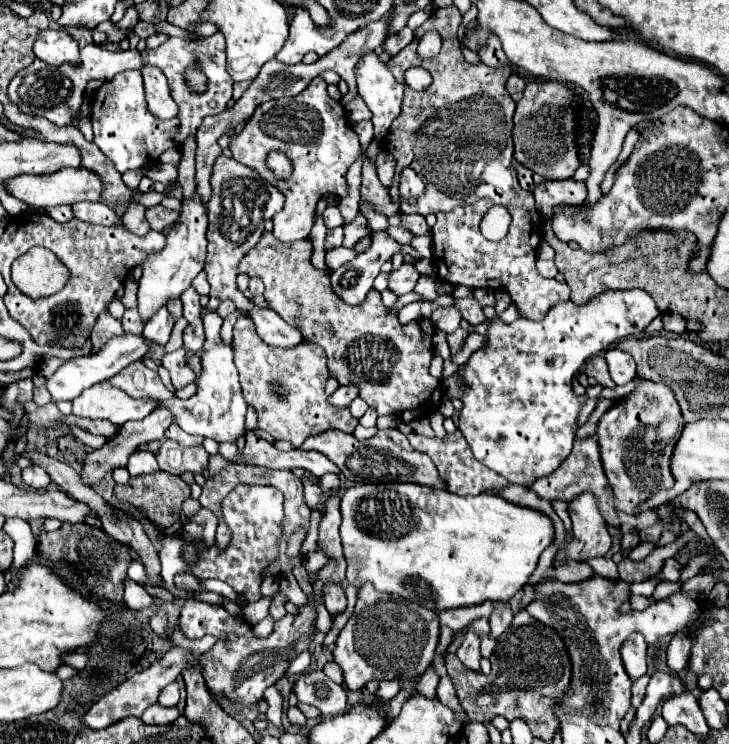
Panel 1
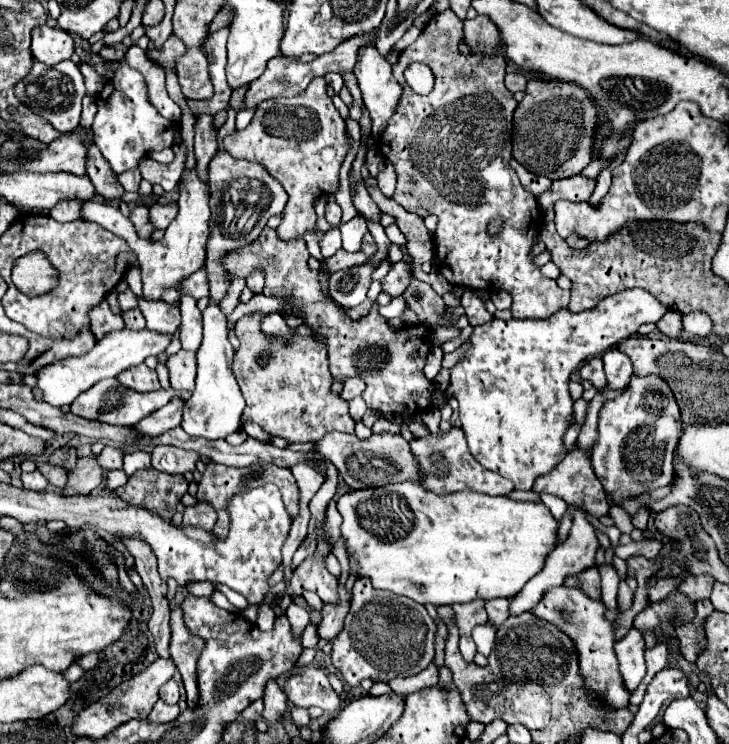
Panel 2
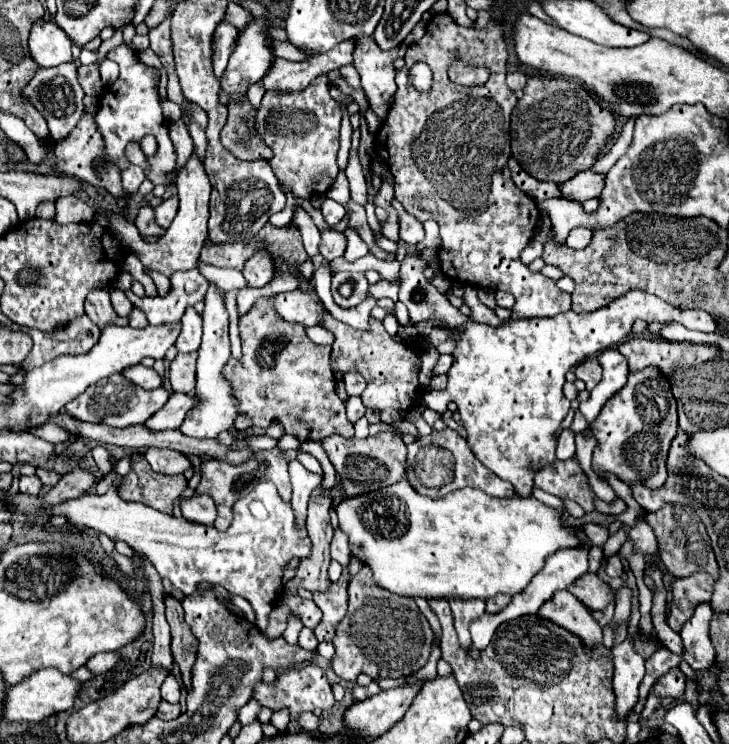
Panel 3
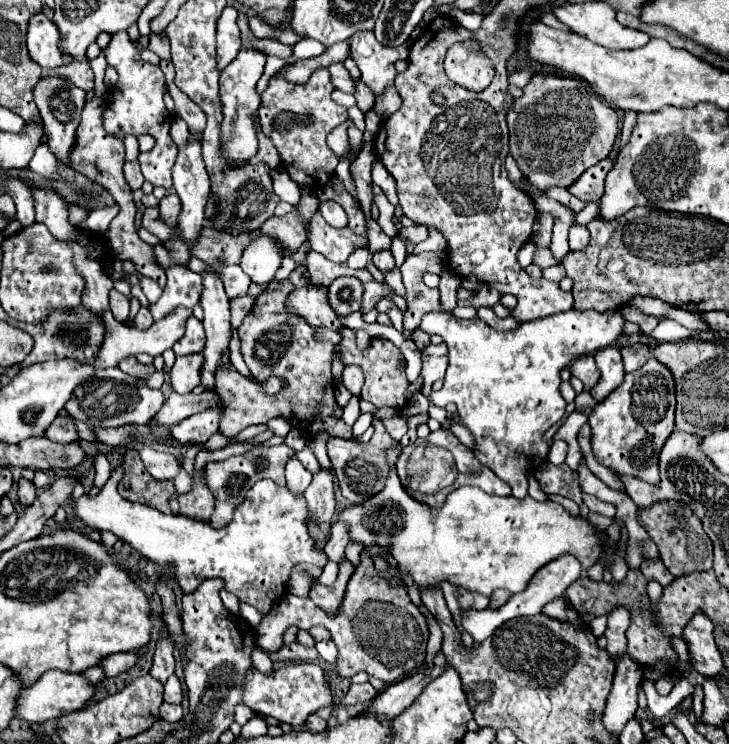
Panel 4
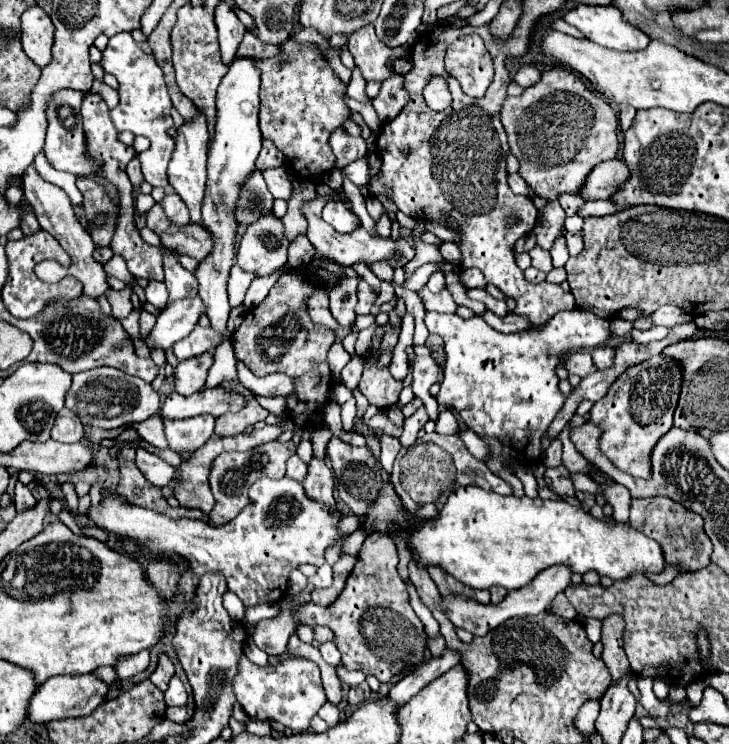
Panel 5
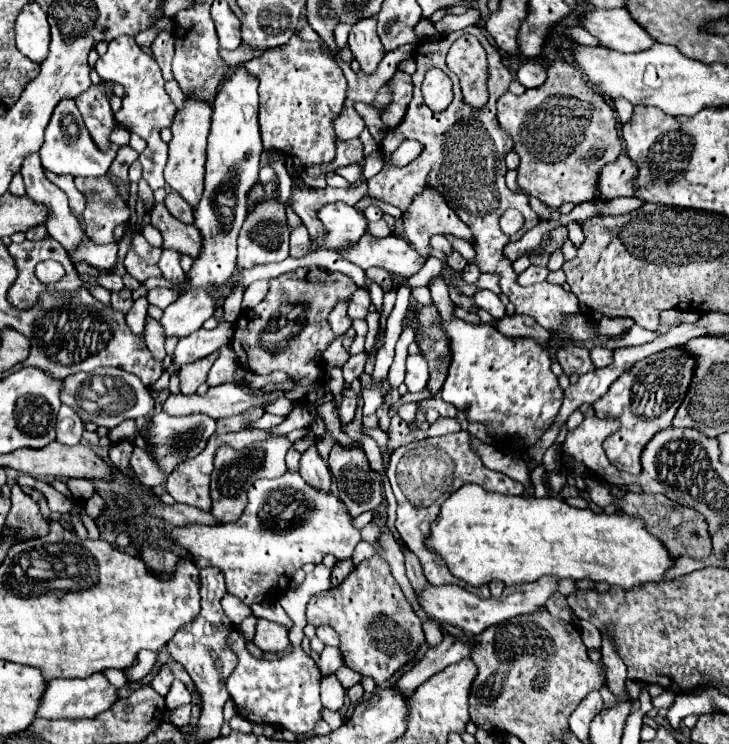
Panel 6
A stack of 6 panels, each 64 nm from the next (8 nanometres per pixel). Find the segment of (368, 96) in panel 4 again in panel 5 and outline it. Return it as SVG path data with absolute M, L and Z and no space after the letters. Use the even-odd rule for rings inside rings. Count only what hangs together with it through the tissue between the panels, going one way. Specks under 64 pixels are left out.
M354 68L354 70L352 70L352 80L350 80L350 84L348 84L348 96L356 98L356 100L360 100L360 102L368 102L366 94L364 94L364 86L366 86L366 80L362 78L360 70Z

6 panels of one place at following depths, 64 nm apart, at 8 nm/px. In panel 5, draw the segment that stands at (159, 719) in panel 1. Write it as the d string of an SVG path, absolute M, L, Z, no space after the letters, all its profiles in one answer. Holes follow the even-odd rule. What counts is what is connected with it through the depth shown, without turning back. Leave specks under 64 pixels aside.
M174 706L174 708L166 708L166 712L164 712L164 714L166 714L166 718L168 718L168 720L172 720L172 722L180 722L180 724L182 724L182 722L186 722L188 708L186 708L186 706L180 706L180 708L178 708L178 706Z

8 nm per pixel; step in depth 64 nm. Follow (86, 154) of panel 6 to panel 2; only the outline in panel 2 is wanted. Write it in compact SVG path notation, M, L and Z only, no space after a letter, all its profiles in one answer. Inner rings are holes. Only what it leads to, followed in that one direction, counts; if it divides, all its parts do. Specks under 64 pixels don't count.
M64 60L56 66L46 66L42 62L34 62L30 74L16 84L16 96L22 104L26 104L32 112L46 118L58 132L70 132L80 124L80 110L84 98L84 78L80 68L72 60Z

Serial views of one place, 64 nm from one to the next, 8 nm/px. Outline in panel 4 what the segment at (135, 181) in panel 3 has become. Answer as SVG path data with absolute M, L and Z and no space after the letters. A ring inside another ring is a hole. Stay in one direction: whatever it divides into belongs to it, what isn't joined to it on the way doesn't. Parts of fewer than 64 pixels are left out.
M126 162L124 176L126 176L126 180L128 180L132 190L140 190L140 186L144 184L144 176L140 172L140 164L138 162Z

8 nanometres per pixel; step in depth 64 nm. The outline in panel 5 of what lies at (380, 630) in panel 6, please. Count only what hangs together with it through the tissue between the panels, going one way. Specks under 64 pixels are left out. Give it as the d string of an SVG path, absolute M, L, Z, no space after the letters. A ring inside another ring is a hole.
M374 532L366 538L366 542L358 554L358 562L346 580L344 590L330 606L318 606L311 601L304 604L296 614L292 614L290 610L284 608L284 612L274 622L278 622L280 626L286 624L286 634L292 634L294 624L296 624L294 618L300 618L300 624L306 624L310 627L317 624L328 626L336 636L336 646L342 652L342 664L348 670L362 670L364 674L376 676L380 682L390 682L390 678L400 674L402 670L418 666L424 660L424 650L426 650L424 626L408 604L408 592L406 592L402 578L398 576L396 566L398 566L398 552L396 552L392 538Z

